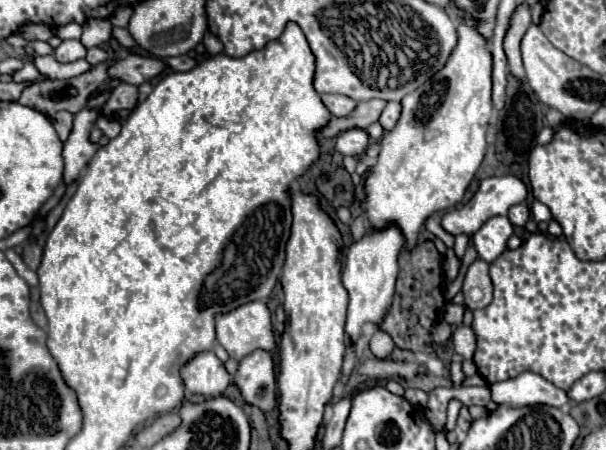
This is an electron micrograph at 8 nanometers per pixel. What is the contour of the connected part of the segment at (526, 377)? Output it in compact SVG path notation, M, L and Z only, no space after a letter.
M522 373L516 379L494 383L492 399L496 403L506 403L510 407L524 405L552 405L552 407L568 407L570 397L564 389L554 387L554 383L542 379L534 373Z

